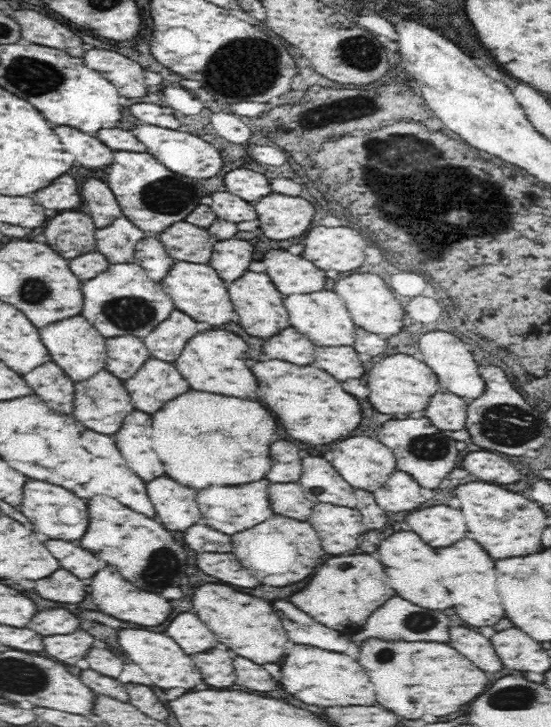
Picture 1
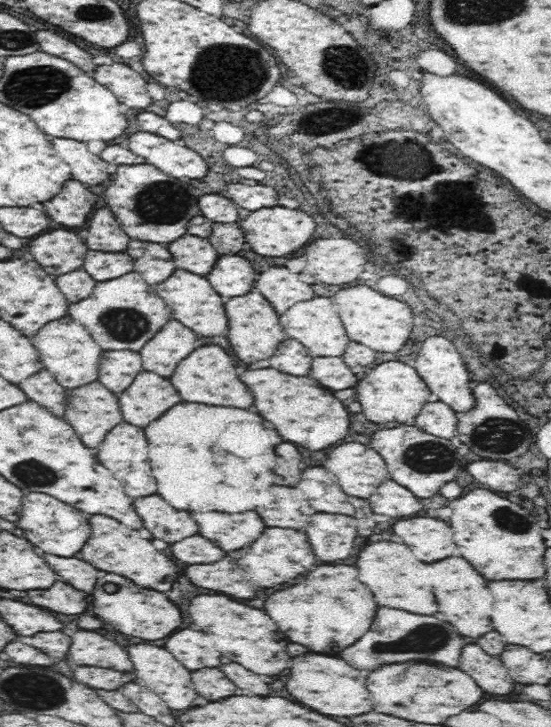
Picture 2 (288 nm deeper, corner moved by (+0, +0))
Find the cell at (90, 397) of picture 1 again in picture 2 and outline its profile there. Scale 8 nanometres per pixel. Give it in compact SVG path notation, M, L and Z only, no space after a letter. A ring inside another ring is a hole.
M100 382L68 390L68 410L64 420L74 426L84 446L92 450L104 440L104 436L122 422L118 398Z

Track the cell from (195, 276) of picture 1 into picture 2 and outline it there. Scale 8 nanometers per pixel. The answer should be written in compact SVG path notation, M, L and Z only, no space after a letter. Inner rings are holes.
M176 270L166 282L154 286L158 298L164 300L164 304L172 310L172 316L176 322L192 328L200 336L224 336L230 326L228 326L228 316L226 316L226 300L218 296L218 292L208 284L208 278L196 276L186 270Z

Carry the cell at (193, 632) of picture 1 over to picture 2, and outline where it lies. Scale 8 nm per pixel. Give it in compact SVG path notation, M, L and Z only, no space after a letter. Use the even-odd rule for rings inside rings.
M190 628L174 632L166 640L166 650L170 650L188 670L220 666L220 654L214 650L212 638L204 632L194 632Z

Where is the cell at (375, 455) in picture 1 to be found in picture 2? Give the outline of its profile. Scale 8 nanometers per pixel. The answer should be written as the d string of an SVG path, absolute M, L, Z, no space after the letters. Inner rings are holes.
M346 442L334 448L328 454L324 468L330 470L344 492L354 498L370 500L370 496L376 494L376 488L390 478L384 458L360 442Z

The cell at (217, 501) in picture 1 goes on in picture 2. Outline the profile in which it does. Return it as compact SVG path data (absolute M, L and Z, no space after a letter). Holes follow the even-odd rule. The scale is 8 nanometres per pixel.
M192 512L200 524L200 534L216 542L224 552L238 550L264 532L264 522L256 512L244 514L222 514L222 512Z

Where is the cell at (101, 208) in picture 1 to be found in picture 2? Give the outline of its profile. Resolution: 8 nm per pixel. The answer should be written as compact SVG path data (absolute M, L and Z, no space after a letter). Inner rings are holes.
M106 206L102 210L92 212L86 228L84 242L90 250L102 250L102 252L124 252L128 250L130 236L122 230L112 210Z

